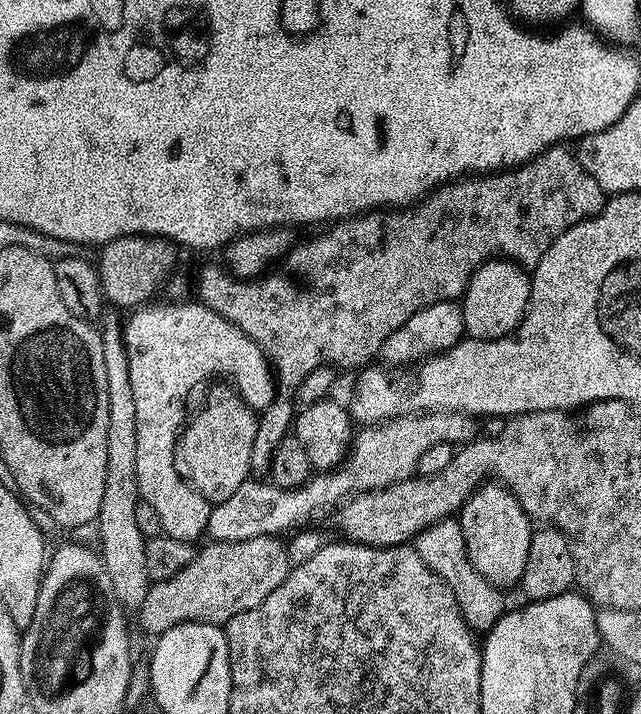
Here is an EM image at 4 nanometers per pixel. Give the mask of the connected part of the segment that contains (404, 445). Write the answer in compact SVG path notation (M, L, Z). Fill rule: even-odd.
M433 410L396 416L382 424L365 427L355 433L348 455L337 468L316 472L297 488L279 488L260 478L245 480L226 502L215 505L210 514L207 535L215 542L246 542L259 536L279 537L305 527L307 520L320 516L358 492L373 492L416 475L418 458L435 444L463 446L477 435L478 424L467 412ZM332 508L332 509L331 509ZM292 528L292 529L291 529Z

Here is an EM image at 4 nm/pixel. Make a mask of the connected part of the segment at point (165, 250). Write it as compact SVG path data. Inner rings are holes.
M123 236L103 245L99 252L100 260L97 259L95 265L100 274L100 289L118 307L135 310L153 299L152 291L176 264L178 248L171 240L161 236Z

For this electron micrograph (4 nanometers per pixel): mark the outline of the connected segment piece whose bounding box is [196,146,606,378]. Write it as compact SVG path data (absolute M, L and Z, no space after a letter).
M557 146L547 148L542 154L538 154L533 160L528 160L525 164L518 165L511 170L501 170L495 174L476 174L471 178L461 178L453 180L450 184L442 184L435 192L417 201L415 206L407 210L373 210L354 216L346 220L333 223L321 236L316 236L313 240L308 240L305 244L297 243L288 249L286 255L271 270L255 277L241 278L233 276L227 267L216 264L208 264L200 272L200 277L196 280L196 292L199 303L205 304L210 310L214 310L222 318L226 318L234 326L242 329L259 348L268 356L268 363L272 365L277 373L284 376L299 378L310 374L310 370L318 370L325 366L335 366L337 369L356 368L363 369L371 365L377 359L378 350L418 310L426 306L434 306L438 302L447 300L459 301L464 292L468 289L470 278L476 273L476 269L487 264L493 258L503 258L513 261L525 270L535 268L537 262L550 250L552 243L564 233L570 226L574 226L580 220L587 220L589 216L596 216L604 209L606 194L590 174L586 174L584 167L580 165L576 158L575 151L567 147Z

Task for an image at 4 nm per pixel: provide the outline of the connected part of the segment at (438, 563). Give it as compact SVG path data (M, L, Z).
M449 518L439 520L434 526L422 530L414 541L414 547L418 558L438 574L450 586L458 606L462 610L462 618L477 634L487 634L498 622L498 618L504 615L506 605L504 605L505 593L499 588L495 588L478 570L474 570L474 562L470 562L470 554L466 550L466 538L462 534L462 526L459 519Z

